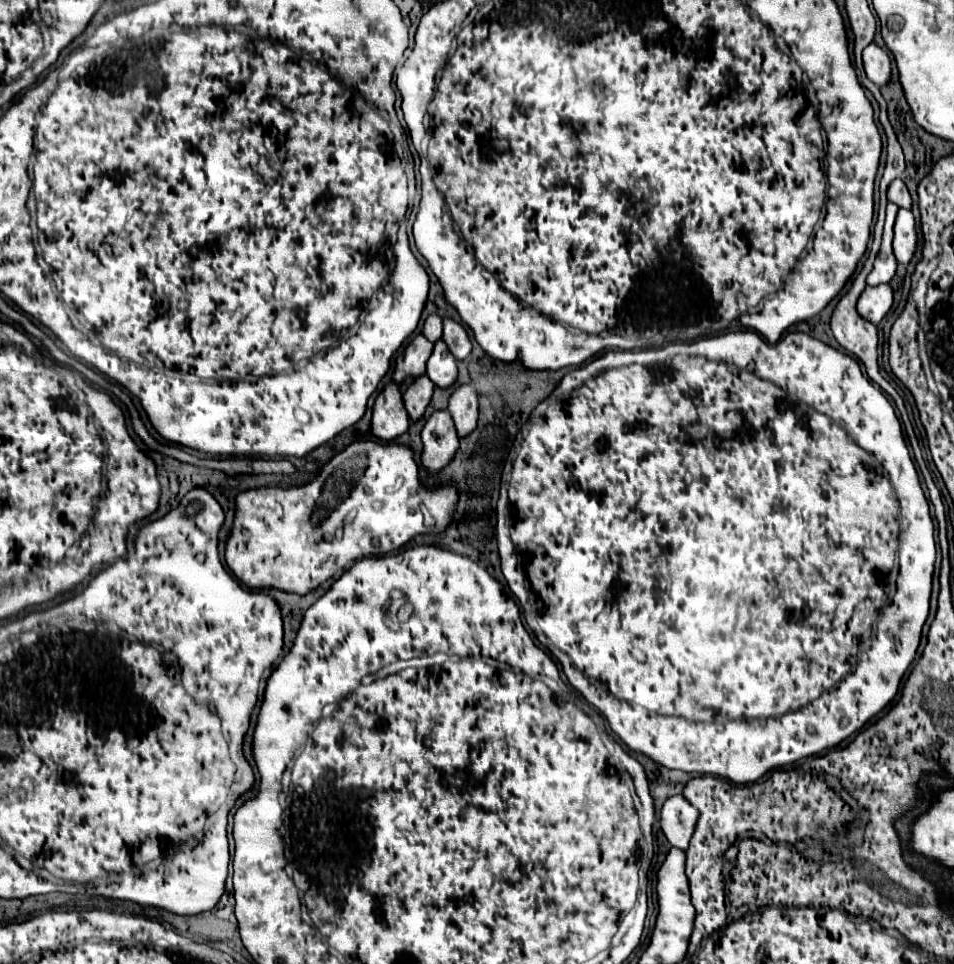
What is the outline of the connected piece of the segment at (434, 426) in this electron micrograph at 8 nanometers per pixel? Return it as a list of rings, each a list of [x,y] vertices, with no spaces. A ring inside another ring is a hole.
[[[439,410],[427,420],[421,432],[421,440],[421,466],[429,476],[437,476],[445,466],[449,466],[459,448],[459,438],[447,410]]]

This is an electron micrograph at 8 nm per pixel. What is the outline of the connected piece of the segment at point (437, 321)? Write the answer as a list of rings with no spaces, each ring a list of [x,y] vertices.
[[[429,316],[425,320],[423,334],[425,334],[425,338],[429,338],[435,344],[441,338],[441,318],[439,316]]]

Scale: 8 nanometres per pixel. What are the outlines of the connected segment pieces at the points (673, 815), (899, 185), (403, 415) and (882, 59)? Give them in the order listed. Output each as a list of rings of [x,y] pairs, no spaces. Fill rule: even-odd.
[[[671,796],[659,814],[659,824],[671,846],[687,850],[697,822],[697,808],[693,808],[683,796]]]
[[[897,178],[897,180],[893,180],[889,184],[889,188],[887,188],[887,200],[893,202],[893,204],[897,204],[899,208],[911,208],[911,196],[909,196],[909,190],[903,184],[901,178]]]
[[[389,382],[375,400],[373,418],[371,418],[371,434],[383,442],[391,442],[407,432],[409,416],[403,406],[401,390],[395,382]]]
[[[869,44],[863,50],[863,64],[865,64],[865,72],[867,78],[877,84],[877,86],[885,86],[891,80],[891,60],[887,56],[887,52],[883,52],[877,44]]]

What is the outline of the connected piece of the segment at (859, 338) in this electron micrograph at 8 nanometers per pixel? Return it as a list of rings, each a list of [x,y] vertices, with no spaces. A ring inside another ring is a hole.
[[[873,252],[867,256],[867,260],[865,260],[861,272],[853,278],[851,288],[847,290],[847,294],[843,294],[841,300],[837,302],[837,306],[835,306],[835,310],[833,310],[833,316],[831,316],[831,332],[833,332],[835,340],[837,340],[847,352],[851,352],[851,354],[855,354],[857,358],[861,358],[861,362],[863,362],[865,368],[867,368],[869,378],[871,378],[873,382],[877,382],[877,376],[879,376],[879,374],[873,374],[873,366],[877,366],[877,326],[871,324],[871,322],[867,322],[867,320],[863,320],[863,318],[857,314],[857,310],[855,310],[857,298],[859,298],[859,294],[861,294],[863,288],[865,288],[865,278],[867,278],[867,274],[871,272],[871,262],[873,262]]]

